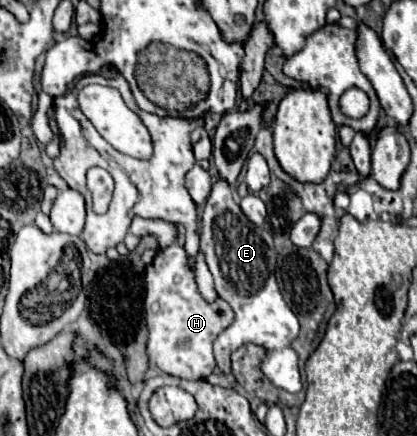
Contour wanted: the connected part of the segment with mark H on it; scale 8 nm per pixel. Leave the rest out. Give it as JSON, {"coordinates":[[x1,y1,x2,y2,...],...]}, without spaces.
{"coordinates":[[179,243,161,249,155,259,147,265,147,295,145,295,145,313,147,313,147,327,149,327,149,345,147,355,153,365,157,365,163,373,181,379,205,379,215,371,215,357,213,357,213,341,217,335,233,321,231,307,217,299,213,305,205,303,205,299,197,291,195,275,187,267,187,253]]}

